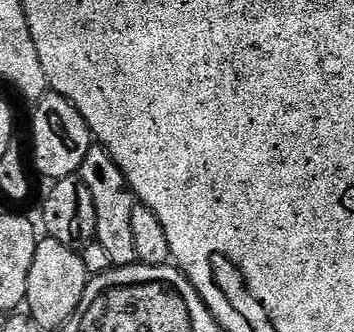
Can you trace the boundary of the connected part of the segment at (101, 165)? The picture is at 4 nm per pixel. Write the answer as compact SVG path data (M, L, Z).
M100 145L90 147L87 157L83 157L79 176L94 201L98 222L96 243L103 245L103 250L111 256L113 267L130 267L137 262L137 254L135 241L131 238L131 213L135 200L133 191L127 185L127 177L123 177L119 165L115 165L115 161Z

